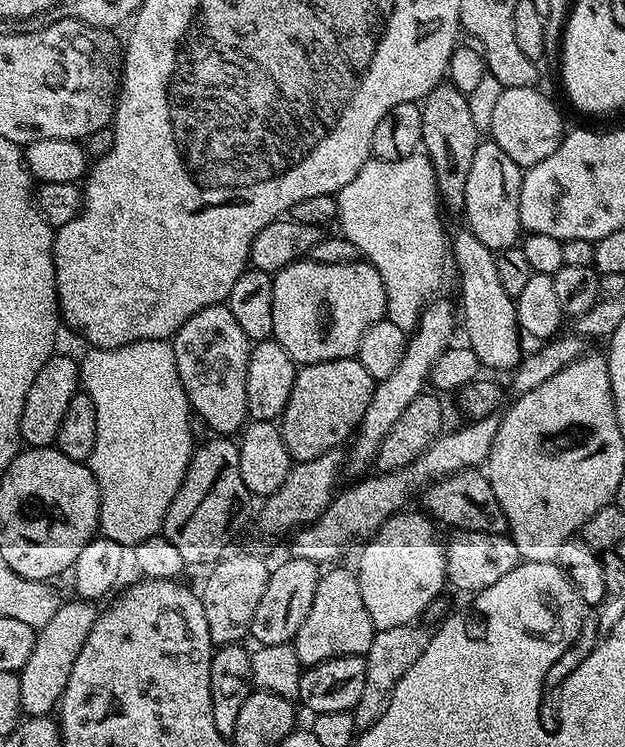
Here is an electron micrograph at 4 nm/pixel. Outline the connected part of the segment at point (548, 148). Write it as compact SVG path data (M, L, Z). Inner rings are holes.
M539 87L531 88L506 88L504 93L498 98L498 103L494 105L494 118L490 118L490 140L497 144L502 150L506 150L509 158L514 158L514 162L522 170L533 168L542 158L550 158L554 150L558 150L560 143L564 141L566 127L564 120L560 117L560 112L556 109L556 104L544 92L539 92Z

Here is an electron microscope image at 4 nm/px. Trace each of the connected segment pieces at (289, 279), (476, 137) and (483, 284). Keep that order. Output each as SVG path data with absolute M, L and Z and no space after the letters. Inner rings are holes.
M301 258L275 273L272 285L272 336L300 366L353 359L362 342L362 334L386 316L382 274L363 259L345 264L323 264Z
M442 82L434 86L434 90L430 90L430 94L424 97L420 104L420 113L422 114L420 143L434 170L439 203L456 214L463 213L466 202L466 177L470 175L474 150L478 150L478 146L482 143L482 130L474 126L467 95L459 92L452 83Z
M461 230L456 237L451 237L450 256L456 259L456 272L460 275L460 304L464 307L462 332L468 335L467 346L472 348L485 369L515 369L522 359L522 333L516 317L516 301L506 294L498 278L496 253L482 246L472 232Z

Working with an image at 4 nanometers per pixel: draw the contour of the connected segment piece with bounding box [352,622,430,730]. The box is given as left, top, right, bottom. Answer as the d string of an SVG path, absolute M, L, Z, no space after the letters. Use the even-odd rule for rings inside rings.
M419 623L403 624L393 628L381 628L370 642L370 650L364 656L366 662L366 683L362 689L362 698L358 698L358 706L352 712L357 729L363 730L368 725L378 722L382 714L386 714L386 706L392 697L394 686L414 666L414 662L422 656L422 650L428 645L429 629L419 628Z

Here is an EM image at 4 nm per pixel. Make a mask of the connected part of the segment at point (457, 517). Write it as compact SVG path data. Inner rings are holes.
M467 468L444 476L440 480L431 481L419 493L419 507L429 517L441 525L449 524L449 529L462 532L481 532L482 534L507 533L508 519L498 506L498 498L494 498L494 490L490 486L487 475L475 468Z

